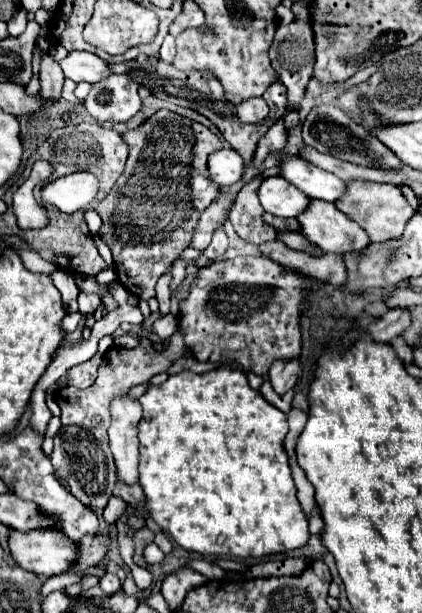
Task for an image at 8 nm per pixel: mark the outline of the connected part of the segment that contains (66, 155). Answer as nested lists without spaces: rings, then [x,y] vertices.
[[[76,124],[76,126],[64,126],[50,134],[50,138],[32,154],[30,164],[36,160],[48,160],[54,166],[52,180],[60,176],[68,176],[74,172],[94,172],[94,176],[100,180],[98,196],[94,198],[96,204],[106,196],[106,192],[116,184],[118,176],[124,170],[128,156],[128,148],[120,134],[112,128],[104,128],[100,124]]]

